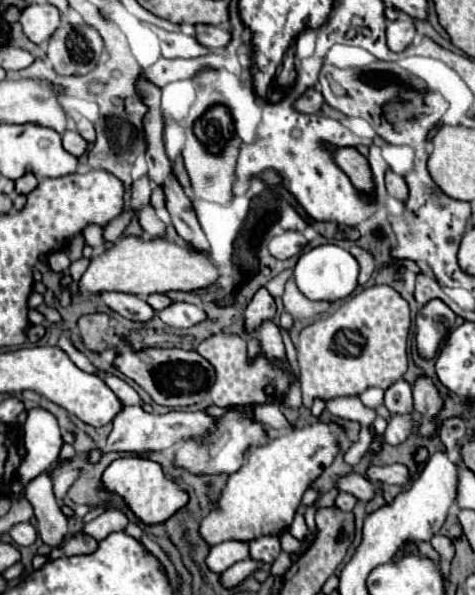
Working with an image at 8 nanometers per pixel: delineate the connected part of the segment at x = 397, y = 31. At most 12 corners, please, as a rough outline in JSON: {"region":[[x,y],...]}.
{"region":[[411,18],[387,24],[387,46],[403,52],[413,36]]}

